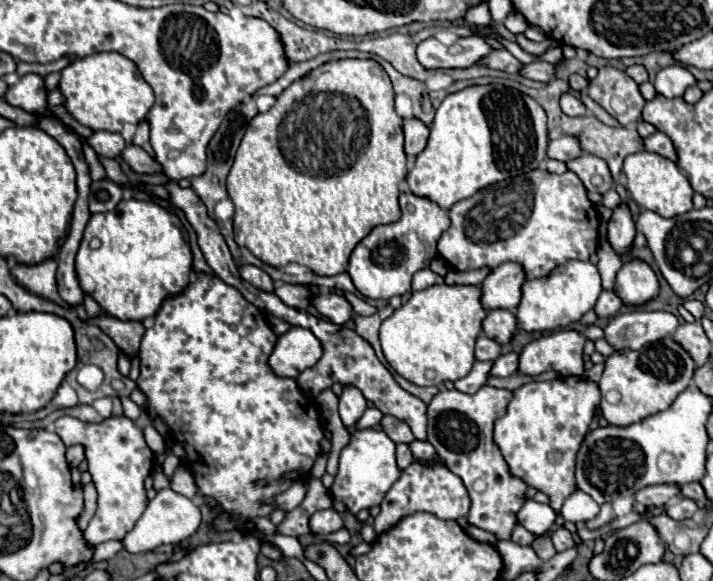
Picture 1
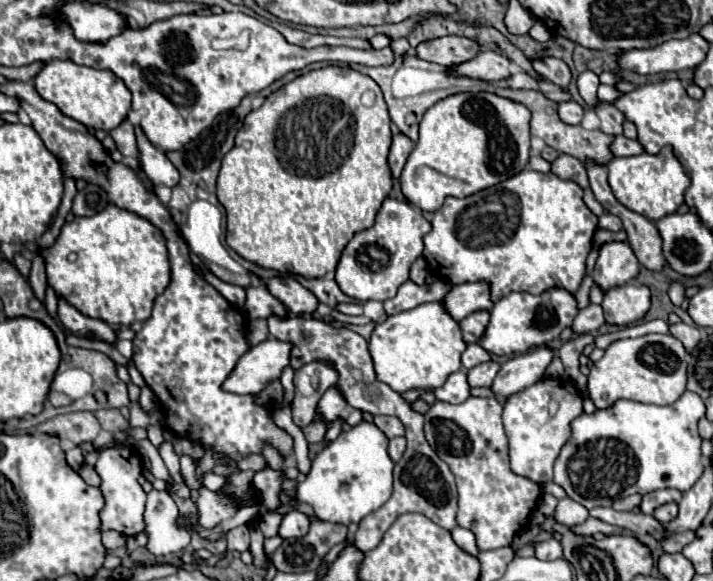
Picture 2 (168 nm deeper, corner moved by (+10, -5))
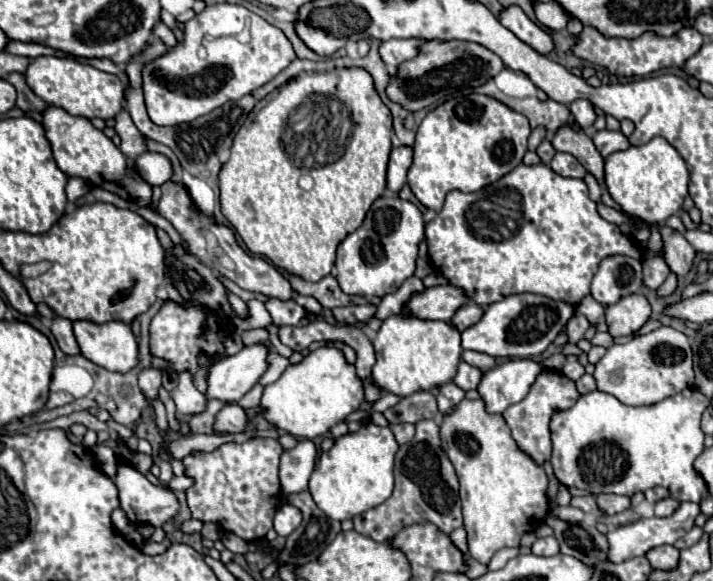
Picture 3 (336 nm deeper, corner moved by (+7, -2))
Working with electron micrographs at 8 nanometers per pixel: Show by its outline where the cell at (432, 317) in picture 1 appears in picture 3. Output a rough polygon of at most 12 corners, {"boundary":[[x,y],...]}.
{"boundary":[[383,320],[373,380],[395,396],[453,380],[459,330]]}

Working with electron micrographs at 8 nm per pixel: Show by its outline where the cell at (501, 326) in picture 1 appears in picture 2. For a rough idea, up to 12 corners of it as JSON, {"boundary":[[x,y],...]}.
{"boundary":[[488,311],[462,319],[464,341],[478,343],[490,323]]}

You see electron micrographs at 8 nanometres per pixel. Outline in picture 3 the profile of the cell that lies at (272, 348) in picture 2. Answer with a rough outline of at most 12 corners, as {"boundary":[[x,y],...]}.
{"boundary":[[267,348],[213,362],[205,398],[237,402],[267,370]]}

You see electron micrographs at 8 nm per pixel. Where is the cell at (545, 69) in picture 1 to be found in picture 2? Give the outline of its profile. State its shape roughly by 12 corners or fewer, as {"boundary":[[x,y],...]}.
{"boundary":[[482,47],[476,59],[450,69],[462,77],[500,81],[508,57]]}

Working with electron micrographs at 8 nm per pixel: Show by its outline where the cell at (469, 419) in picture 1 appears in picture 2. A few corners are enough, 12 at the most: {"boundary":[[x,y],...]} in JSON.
{"boundary":[[496,397],[436,401],[430,447],[456,523],[510,545],[542,489],[512,473]]}

